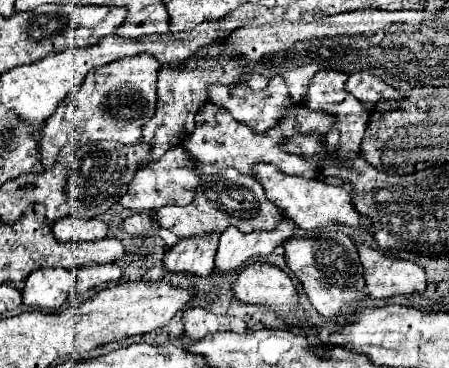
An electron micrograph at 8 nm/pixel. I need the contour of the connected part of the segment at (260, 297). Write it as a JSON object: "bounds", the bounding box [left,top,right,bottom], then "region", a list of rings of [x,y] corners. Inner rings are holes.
{"bounds":[232,263,298,319],"region":[[[272,263],[246,265],[232,283],[232,293],[242,303],[266,305],[290,319],[298,307],[298,293],[292,279]]]}

